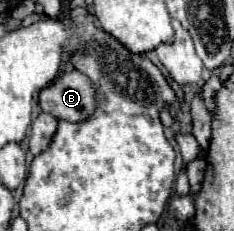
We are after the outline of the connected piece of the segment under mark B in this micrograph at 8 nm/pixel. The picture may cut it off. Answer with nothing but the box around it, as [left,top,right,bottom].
[39,70,95,122]

